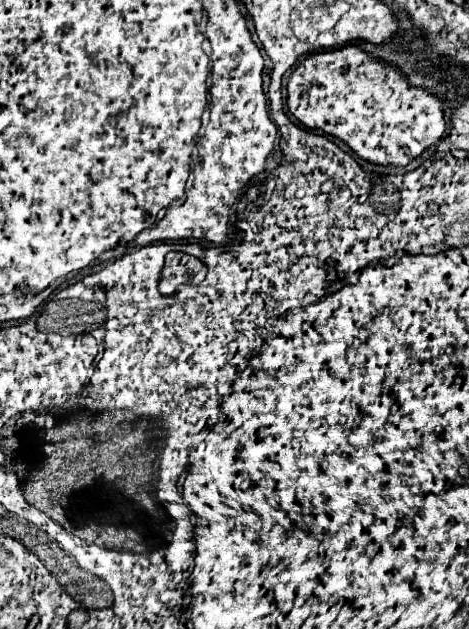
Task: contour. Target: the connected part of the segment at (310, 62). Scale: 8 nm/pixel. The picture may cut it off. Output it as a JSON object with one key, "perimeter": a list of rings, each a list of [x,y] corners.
{"perimeter":[[[357,44],[343,46],[339,50],[315,52],[307,56],[291,74],[289,84],[289,112],[307,128],[321,128],[325,134],[331,134],[343,140],[359,158],[365,158],[373,164],[395,164],[407,166],[423,150],[439,142],[447,124],[445,124],[445,100],[425,92],[425,88],[411,86],[403,70],[387,60],[379,60],[373,54],[361,50]]]}

